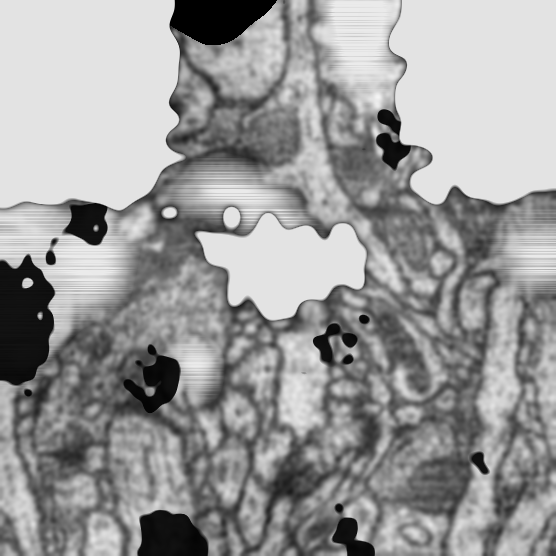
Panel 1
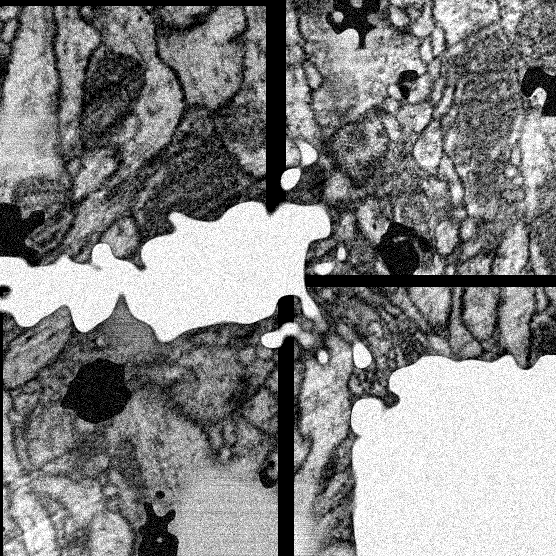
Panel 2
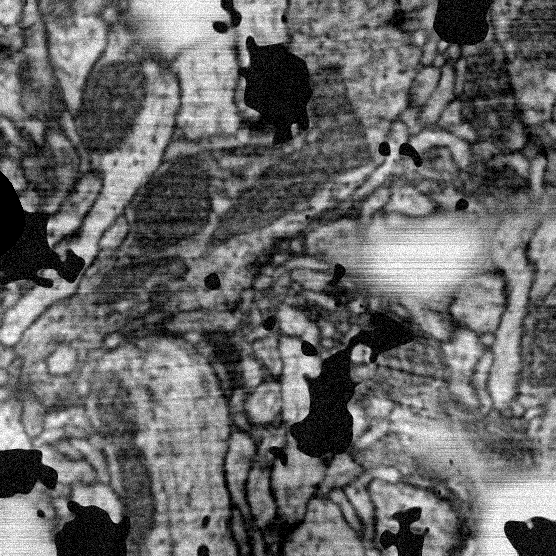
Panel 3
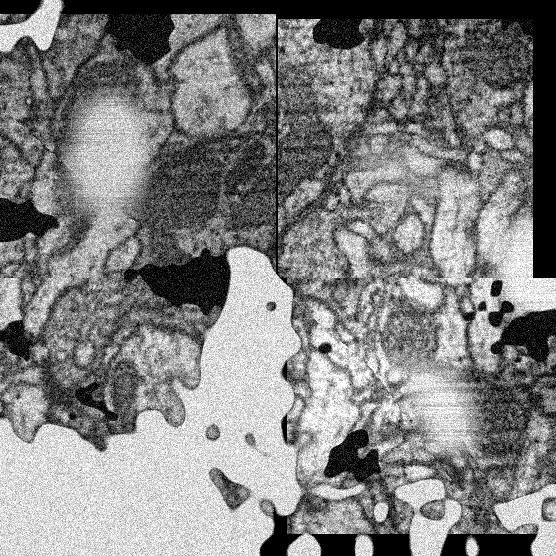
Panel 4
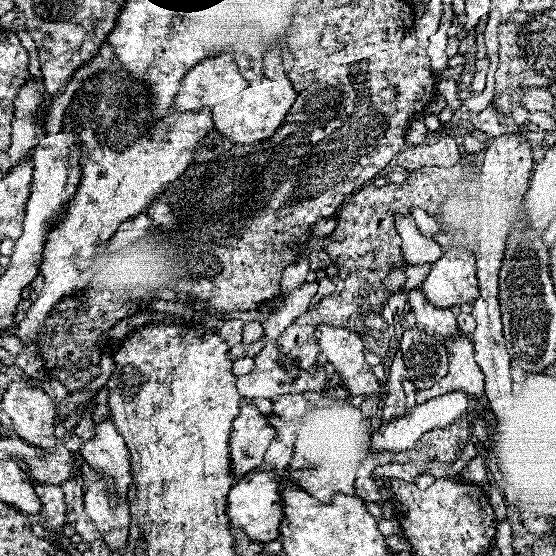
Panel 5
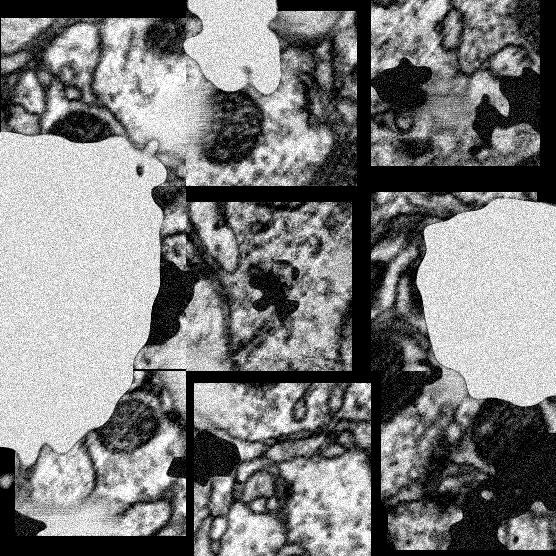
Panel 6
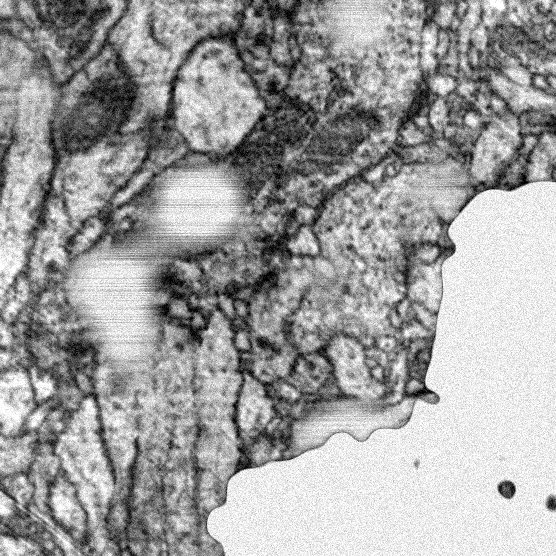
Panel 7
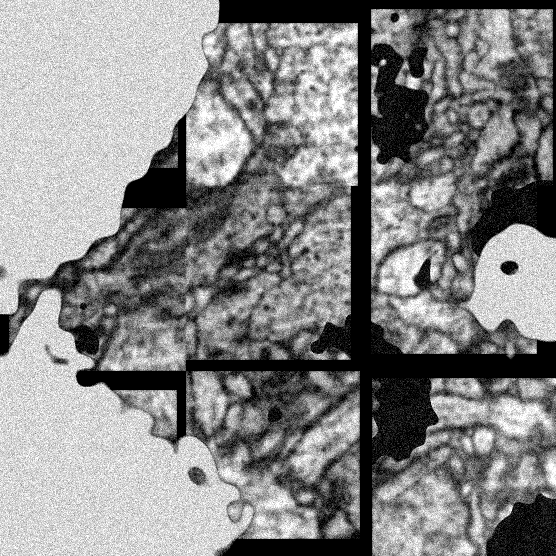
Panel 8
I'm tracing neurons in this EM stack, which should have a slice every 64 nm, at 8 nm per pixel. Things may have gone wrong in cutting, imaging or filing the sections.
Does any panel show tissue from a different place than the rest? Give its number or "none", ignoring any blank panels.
6

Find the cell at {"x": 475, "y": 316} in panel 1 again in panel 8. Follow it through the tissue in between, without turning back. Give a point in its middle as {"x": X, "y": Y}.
{"x": 410, "y": 270}

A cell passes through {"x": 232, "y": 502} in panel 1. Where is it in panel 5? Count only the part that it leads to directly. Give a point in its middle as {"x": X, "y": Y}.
{"x": 291, "y": 406}

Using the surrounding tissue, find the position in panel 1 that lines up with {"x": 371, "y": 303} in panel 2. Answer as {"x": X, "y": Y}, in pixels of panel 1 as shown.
{"x": 355, "y": 297}

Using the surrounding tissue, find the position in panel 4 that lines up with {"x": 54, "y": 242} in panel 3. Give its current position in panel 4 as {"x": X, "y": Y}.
{"x": 51, "y": 266}

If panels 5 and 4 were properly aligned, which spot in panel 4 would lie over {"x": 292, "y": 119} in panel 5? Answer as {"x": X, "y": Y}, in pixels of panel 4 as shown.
{"x": 249, "y": 126}

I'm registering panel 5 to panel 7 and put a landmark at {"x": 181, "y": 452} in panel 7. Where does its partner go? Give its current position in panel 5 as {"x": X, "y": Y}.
{"x": 171, "y": 477}

